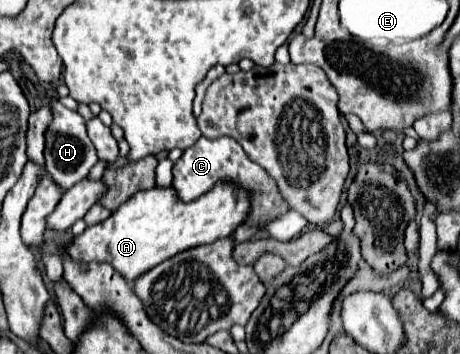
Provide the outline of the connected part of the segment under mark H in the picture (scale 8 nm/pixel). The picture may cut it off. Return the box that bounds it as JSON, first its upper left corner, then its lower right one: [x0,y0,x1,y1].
[45,101,99,189]

